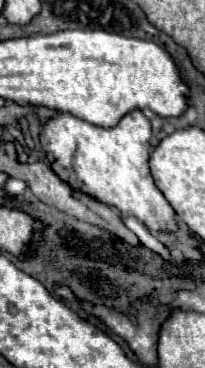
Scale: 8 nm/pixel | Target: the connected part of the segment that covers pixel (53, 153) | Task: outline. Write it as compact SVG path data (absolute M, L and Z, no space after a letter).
M141 110L125 114L113 128L97 128L71 114L59 114L43 124L39 140L53 172L71 188L117 208L125 216L135 216L149 230L177 230L175 212L149 172L151 122Z

